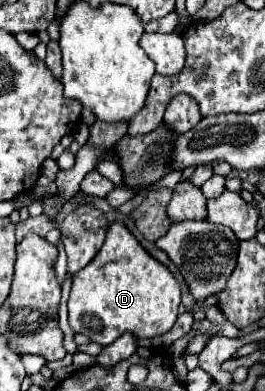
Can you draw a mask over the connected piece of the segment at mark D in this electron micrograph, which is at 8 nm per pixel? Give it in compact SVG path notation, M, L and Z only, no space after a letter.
M116 221L96 257L72 277L68 323L74 333L82 333L100 345L114 343L126 331L140 339L152 339L172 329L178 305L180 285L176 277L136 241L124 223Z

